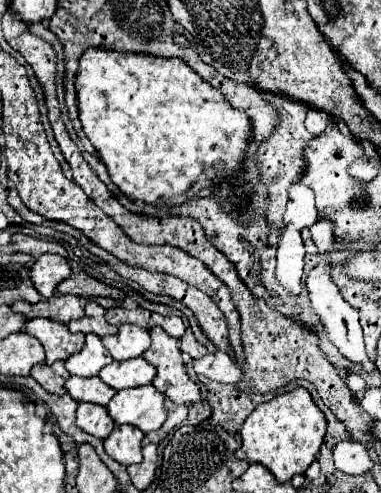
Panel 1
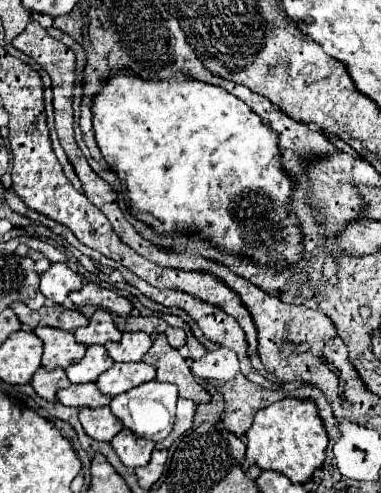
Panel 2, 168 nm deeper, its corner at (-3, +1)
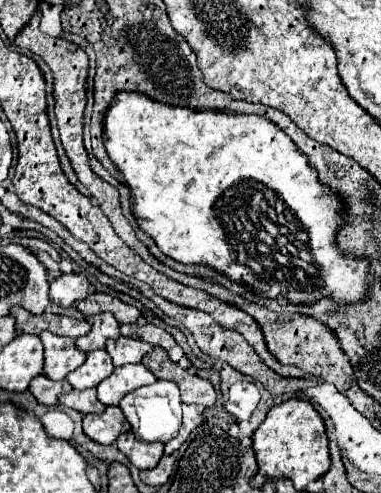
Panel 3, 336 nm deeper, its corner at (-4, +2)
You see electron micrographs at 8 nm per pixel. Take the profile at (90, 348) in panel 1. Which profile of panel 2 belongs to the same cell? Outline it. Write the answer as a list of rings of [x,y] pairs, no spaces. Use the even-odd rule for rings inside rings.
[[[89,346],[85,356],[67,366],[67,378],[73,382],[73,384],[83,384],[83,382],[95,382],[99,378],[99,374],[103,374],[109,366],[113,364],[113,360],[109,358],[105,346]]]

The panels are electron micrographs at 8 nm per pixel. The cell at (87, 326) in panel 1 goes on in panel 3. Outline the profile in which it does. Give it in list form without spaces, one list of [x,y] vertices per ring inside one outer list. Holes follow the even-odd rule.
[[[98,313],[92,317],[92,331],[80,339],[76,339],[76,347],[80,351],[94,351],[104,349],[108,339],[120,337],[120,323],[114,319],[112,313]]]

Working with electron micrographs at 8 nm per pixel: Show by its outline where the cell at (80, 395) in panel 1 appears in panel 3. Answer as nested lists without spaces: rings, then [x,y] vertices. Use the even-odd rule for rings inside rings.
[[[84,389],[84,391],[70,391],[70,393],[62,393],[60,395],[60,405],[66,405],[70,409],[80,411],[82,415],[88,413],[102,413],[106,407],[98,401],[96,397],[96,389]]]

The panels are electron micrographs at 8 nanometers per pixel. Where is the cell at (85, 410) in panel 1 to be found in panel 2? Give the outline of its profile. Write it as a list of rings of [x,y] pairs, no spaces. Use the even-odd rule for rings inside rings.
[[[109,406],[81,408],[79,420],[83,424],[83,430],[95,440],[111,440],[123,428],[123,424],[111,414]]]

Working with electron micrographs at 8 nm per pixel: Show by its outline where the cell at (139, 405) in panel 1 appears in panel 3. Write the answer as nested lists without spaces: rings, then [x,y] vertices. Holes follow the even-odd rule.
[[[156,381],[154,385],[146,385],[146,387],[140,387],[132,393],[128,393],[120,401],[120,409],[122,409],[124,417],[128,419],[128,423],[132,425],[132,433],[136,435],[136,439],[146,441],[146,443],[154,443],[154,441],[166,443],[176,437],[176,433],[182,425],[180,405],[182,405],[180,391],[174,381]]]

